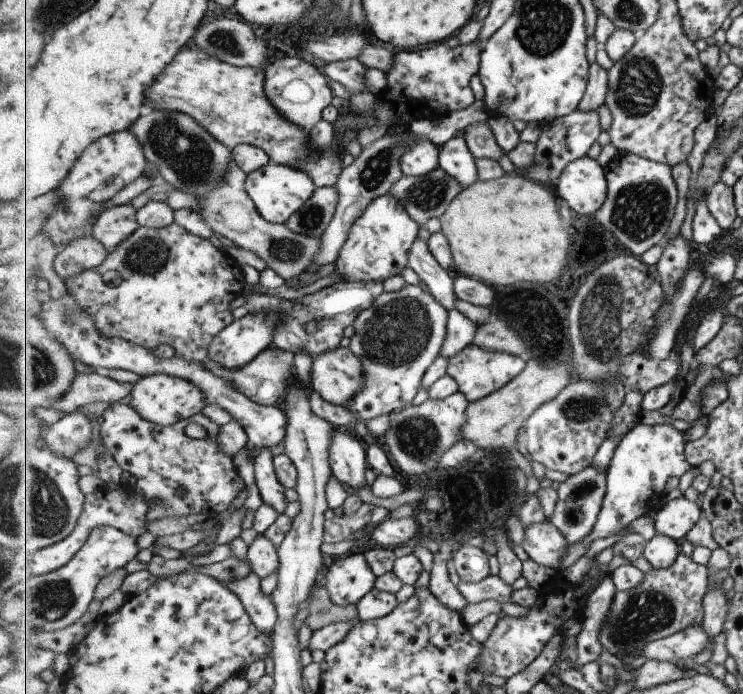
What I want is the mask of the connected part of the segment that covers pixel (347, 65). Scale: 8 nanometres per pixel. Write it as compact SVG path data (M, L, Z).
M350 58L339 62L326 63L323 71L332 80L338 81L349 91L358 92L369 91L364 83L363 73L366 66L359 60Z

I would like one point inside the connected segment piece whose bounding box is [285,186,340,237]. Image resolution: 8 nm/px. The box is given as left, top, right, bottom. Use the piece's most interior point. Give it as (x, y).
(315, 217)

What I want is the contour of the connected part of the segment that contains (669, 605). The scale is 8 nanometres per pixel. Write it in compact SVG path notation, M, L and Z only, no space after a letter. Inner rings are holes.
M681 553L673 566L666 569L653 567L644 575L644 581L637 588L615 592L598 635L604 650L624 664L631 664L633 657L619 655L624 652L623 648L627 648L627 653L635 653L635 648L704 622L704 598L710 586L710 574L706 565L697 564Z

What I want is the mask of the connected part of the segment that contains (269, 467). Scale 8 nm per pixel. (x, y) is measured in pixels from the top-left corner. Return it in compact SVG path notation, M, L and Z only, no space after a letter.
M267 447L262 449L259 456L255 456L255 483L260 492L263 502L270 504L279 514L285 514L289 502L287 501L287 496L285 496L286 486L279 480L274 467L274 457L271 454L271 449Z

